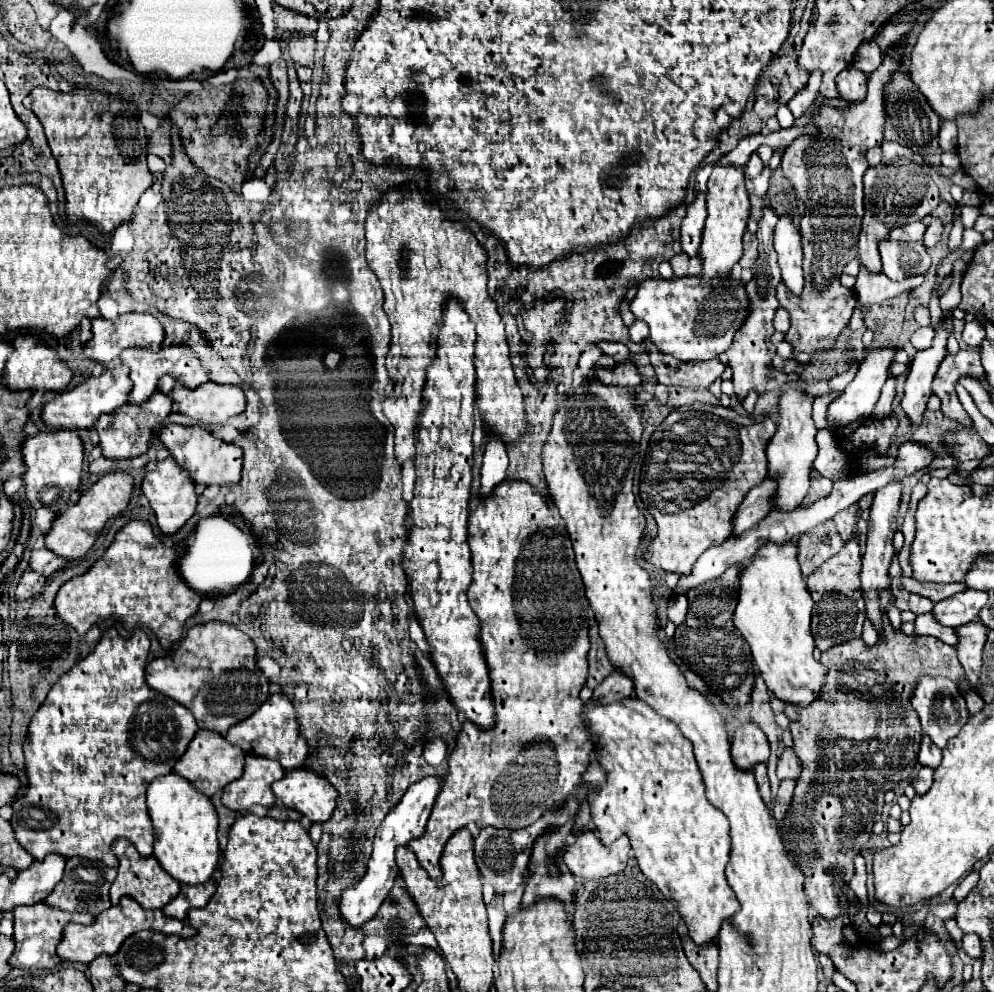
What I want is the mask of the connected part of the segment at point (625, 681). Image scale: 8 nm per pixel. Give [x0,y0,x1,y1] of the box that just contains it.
[594,669,634,703]

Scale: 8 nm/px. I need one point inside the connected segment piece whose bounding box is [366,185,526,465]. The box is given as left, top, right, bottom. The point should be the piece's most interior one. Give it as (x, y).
(422, 260)

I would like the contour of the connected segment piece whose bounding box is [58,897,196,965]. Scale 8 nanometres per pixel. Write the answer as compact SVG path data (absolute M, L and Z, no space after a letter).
M122 897L118 905L108 909L108 913L100 913L100 917L96 917L96 921L92 925L74 925L74 923L64 925L62 939L58 943L58 957L64 961L88 965L90 961L94 961L100 955L112 957L126 937L130 937L132 933L142 931L142 929L154 929L154 931L160 931L164 935L180 935L184 939L192 937L196 933L186 921L166 917L162 911L144 909L144 907L136 905L136 901L132 901L130 897Z

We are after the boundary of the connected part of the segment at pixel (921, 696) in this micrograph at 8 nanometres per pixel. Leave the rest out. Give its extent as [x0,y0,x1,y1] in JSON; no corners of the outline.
[910,675,970,747]

